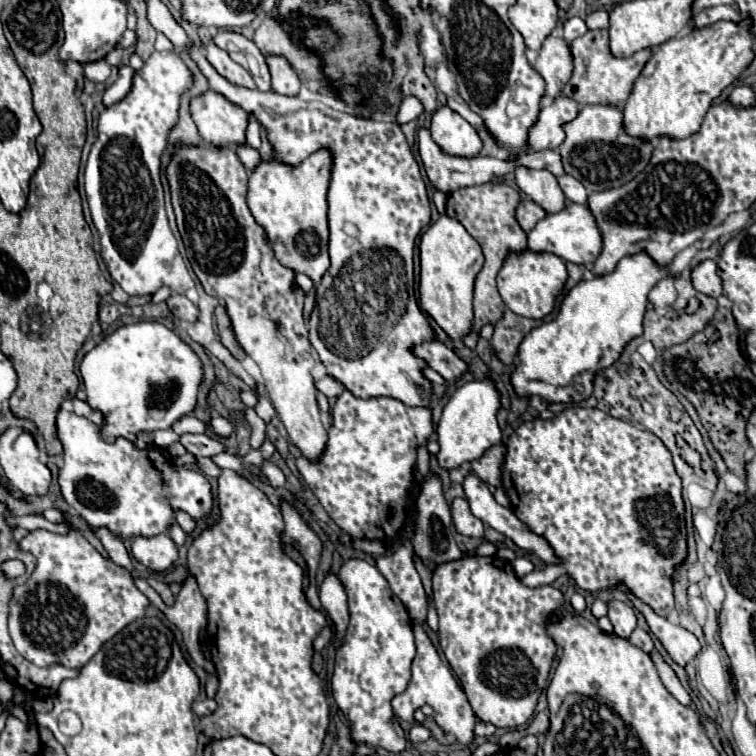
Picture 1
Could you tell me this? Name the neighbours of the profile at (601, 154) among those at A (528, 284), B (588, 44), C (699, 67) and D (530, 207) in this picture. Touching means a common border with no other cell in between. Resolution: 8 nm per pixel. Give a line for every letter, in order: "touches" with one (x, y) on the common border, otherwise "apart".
A: apart
B: touches (602, 104)
C: touches (627, 131)
D: apart

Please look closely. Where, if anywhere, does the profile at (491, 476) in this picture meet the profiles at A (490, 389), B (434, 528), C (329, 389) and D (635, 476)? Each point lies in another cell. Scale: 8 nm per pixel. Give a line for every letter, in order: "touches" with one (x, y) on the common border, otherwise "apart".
A: touches (487, 449)
B: apart
C: apart
D: touches (502, 464)

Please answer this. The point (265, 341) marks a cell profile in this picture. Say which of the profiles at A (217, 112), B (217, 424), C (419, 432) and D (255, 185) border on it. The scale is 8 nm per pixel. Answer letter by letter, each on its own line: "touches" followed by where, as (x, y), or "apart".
A: touches (217, 147)
B: apart
C: touches (322, 452)
D: touches (264, 230)

